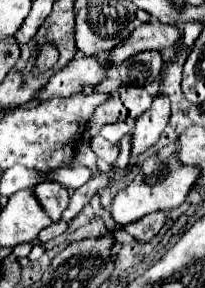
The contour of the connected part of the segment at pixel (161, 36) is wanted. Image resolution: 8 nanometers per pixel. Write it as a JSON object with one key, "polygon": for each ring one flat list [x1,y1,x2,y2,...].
{"polygon":[[147,22,141,24,133,30,131,36,127,36,117,48,113,48,107,54,107,64,109,66,119,66,123,60,129,56,135,56,137,52,143,50,165,50,173,46,173,40,181,36,181,30,169,24,159,24,159,22]]}

